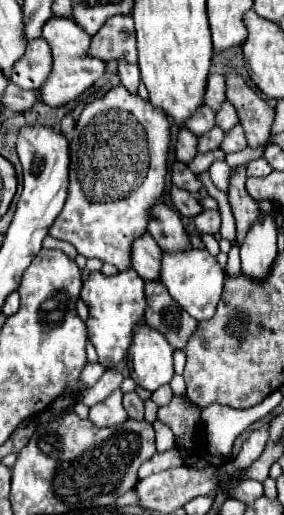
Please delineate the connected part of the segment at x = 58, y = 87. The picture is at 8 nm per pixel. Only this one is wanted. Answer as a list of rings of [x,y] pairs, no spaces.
[[[53,16],[45,28],[43,38],[49,42],[53,52],[53,72],[49,74],[49,80],[41,88],[41,100],[49,106],[65,106],[73,100],[77,100],[87,88],[91,88],[99,78],[105,74],[105,60],[95,58],[89,54],[91,36],[73,20],[73,18],[57,18]]]

